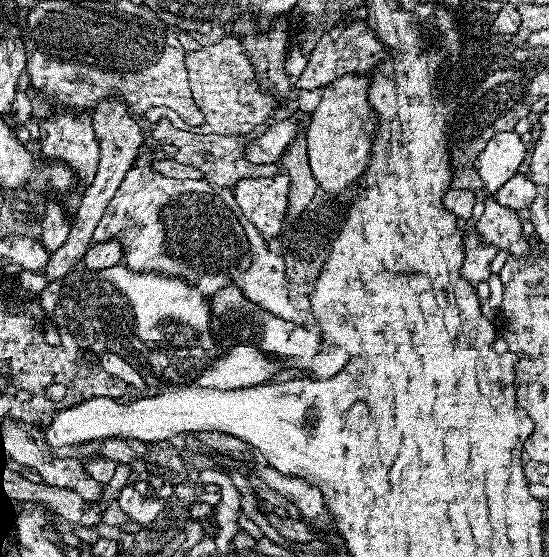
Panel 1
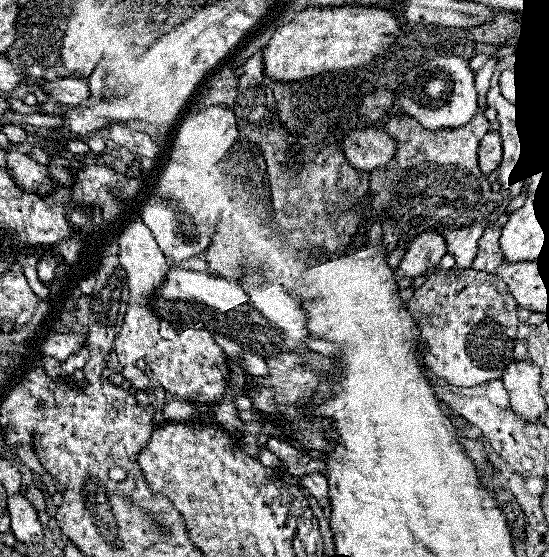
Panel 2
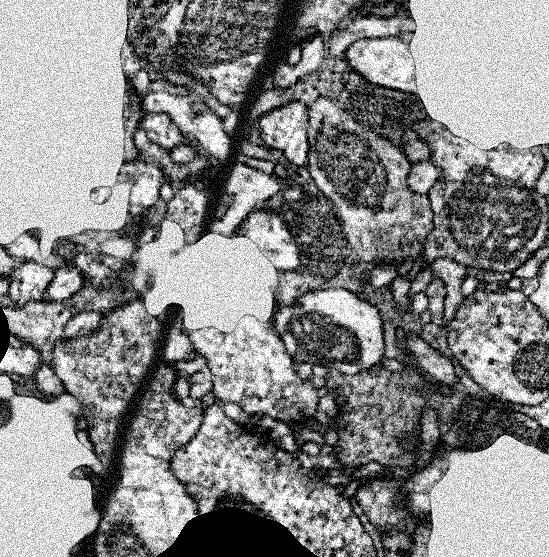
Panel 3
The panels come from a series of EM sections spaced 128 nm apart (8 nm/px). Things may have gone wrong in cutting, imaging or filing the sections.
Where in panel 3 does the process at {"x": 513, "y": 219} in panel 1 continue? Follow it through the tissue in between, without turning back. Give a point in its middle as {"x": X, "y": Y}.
{"x": 487, "y": 216}

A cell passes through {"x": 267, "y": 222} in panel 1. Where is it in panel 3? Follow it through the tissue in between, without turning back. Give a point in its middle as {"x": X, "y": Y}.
{"x": 285, "y": 131}

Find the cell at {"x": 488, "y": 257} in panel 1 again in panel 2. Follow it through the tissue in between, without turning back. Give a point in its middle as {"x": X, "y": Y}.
{"x": 426, "y": 252}

